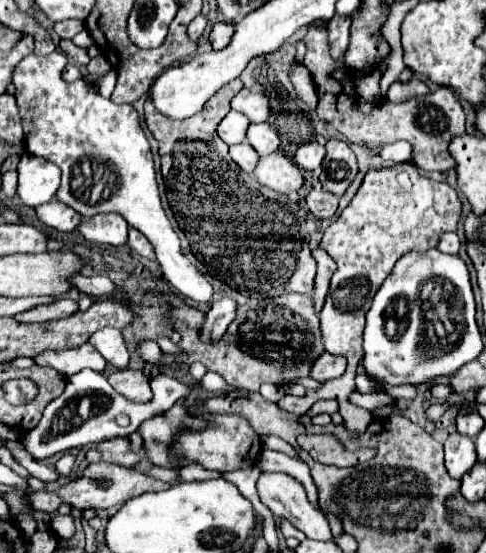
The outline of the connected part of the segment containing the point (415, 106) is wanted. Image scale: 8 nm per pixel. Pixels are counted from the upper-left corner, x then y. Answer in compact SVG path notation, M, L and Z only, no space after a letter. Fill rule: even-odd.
M327 21L321 27L309 25L305 35L307 53L303 65L311 71L313 81L319 89L319 117L333 125L349 143L371 149L375 155L381 153L383 145L389 145L397 139L411 141L413 161L423 171L449 171L455 169L455 159L447 151L453 137L465 133L465 113L449 87L439 87L433 93L407 99L403 103L391 103L389 99L375 103L369 113L361 113L357 103L355 81L351 77L351 67L345 61L331 59L331 45L327 39Z

